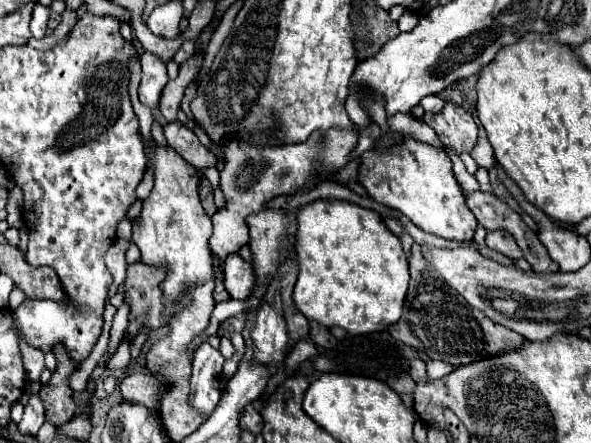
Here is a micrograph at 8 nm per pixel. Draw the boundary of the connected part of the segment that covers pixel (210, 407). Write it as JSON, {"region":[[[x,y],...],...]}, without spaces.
{"region":[[[206,341],[194,353],[188,399],[190,399],[190,407],[202,417],[208,417],[220,401],[220,393],[218,389],[214,389],[214,377],[216,373],[222,373],[222,365],[224,365],[224,357],[220,355],[218,349],[212,349]]]}

